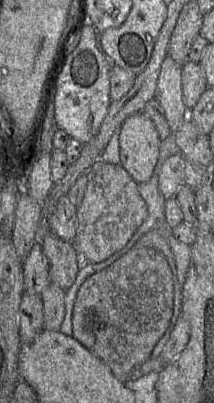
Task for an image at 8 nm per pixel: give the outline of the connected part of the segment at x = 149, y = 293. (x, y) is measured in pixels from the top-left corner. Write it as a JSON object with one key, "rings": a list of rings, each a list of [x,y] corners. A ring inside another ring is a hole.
{"rings":[[[136,243],[115,263],[93,274],[81,285],[72,315],[73,337],[103,361],[119,381],[126,383],[132,373],[151,357],[155,345],[170,326],[175,278],[176,269],[170,268],[162,254],[148,245]]]}

